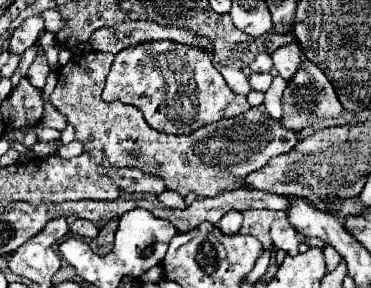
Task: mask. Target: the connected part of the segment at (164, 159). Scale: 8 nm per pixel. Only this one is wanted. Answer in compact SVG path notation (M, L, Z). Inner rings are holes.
M85 51L79 55L73 55L67 65L63 65L57 73L57 87L51 93L51 103L67 117L67 123L75 127L75 139L83 143L85 151L101 149L113 167L135 167L141 169L147 175L159 175L165 179L167 189L177 191L179 195L195 193L199 197L215 197L225 191L237 191L245 185L245 177L261 167L267 165L269 159L289 153L299 137L293 135L293 131L287 131L281 127L281 123L265 113L265 107L251 107L247 113L231 119L221 119L217 123L205 125L197 129L191 135L167 135L159 133L153 127L147 125L143 119L143 113L137 107L123 105L123 103L105 103L101 99L101 91L105 85L105 77L113 65L115 55L105 51Z

